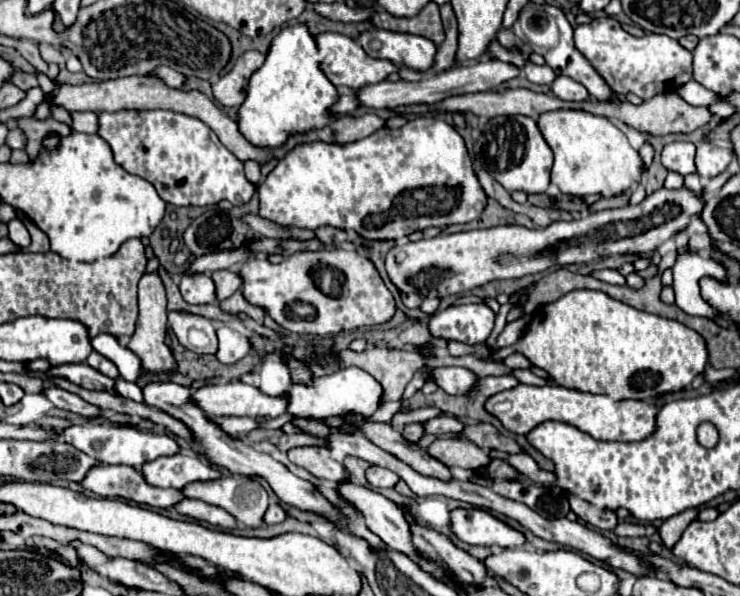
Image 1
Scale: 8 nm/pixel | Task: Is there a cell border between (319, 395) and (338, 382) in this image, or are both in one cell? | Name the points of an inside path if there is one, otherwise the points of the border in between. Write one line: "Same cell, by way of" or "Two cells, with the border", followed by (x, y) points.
Same cell, by way of (328, 391)

